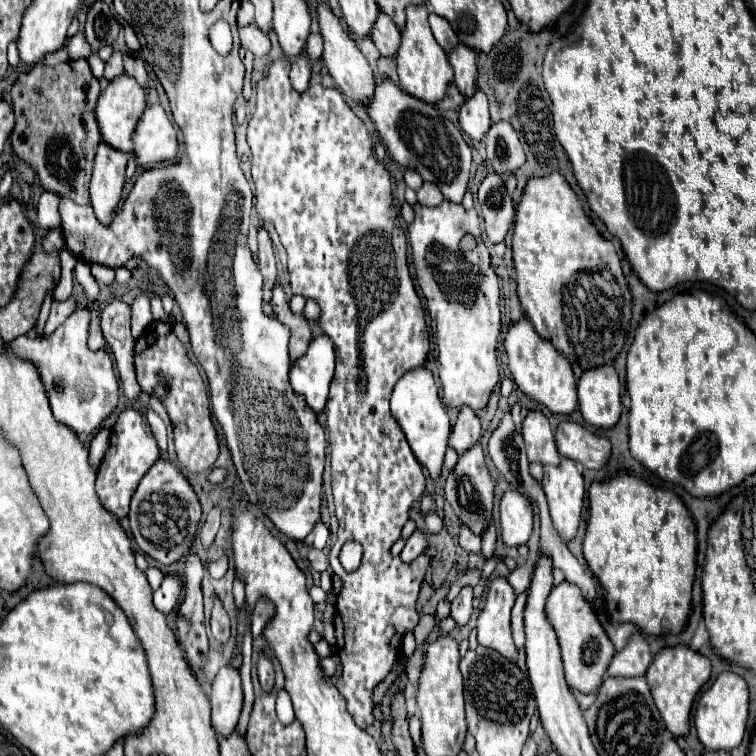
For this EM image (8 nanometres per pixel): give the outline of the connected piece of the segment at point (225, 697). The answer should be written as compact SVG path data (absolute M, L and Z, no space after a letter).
M232 664L220 668L220 672L216 674L210 690L210 704L212 704L212 724L218 736L228 736L238 724L244 704L240 670L234 668Z

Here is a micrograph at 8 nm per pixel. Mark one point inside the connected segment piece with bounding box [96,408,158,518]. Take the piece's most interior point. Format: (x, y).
(132, 451)

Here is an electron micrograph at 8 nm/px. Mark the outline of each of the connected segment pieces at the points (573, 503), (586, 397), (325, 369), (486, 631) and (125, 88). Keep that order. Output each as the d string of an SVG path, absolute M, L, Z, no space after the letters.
M562 458L558 466L544 466L542 486L558 536L564 542L572 540L580 524L584 500L584 478L576 462Z
M598 366L582 372L578 380L578 408L584 420L596 428L612 428L622 410L620 390L614 366Z
M326 336L310 342L304 358L296 360L290 368L290 382L296 394L304 396L306 404L320 414L328 400L328 386L334 376L334 348Z
M504 576L490 580L486 596L482 600L482 612L478 616L478 642L488 646L510 660L516 660L516 646L510 632L510 610L514 606L516 592Z
M120 74L118 78L114 78L108 88L100 94L98 106L96 106L96 120L100 126L100 134L102 140L108 144L114 144L114 148L122 150L122 152L130 152L132 150L132 138L138 126L140 116L146 110L146 90L128 74Z

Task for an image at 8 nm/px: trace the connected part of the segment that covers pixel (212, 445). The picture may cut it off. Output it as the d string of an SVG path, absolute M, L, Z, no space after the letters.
M152 322L140 334L140 338L136 340L134 360L136 360L136 378L138 378L138 384L140 384L142 392L148 392L148 394L156 396L164 404L164 408L166 408L166 412L172 420L173 430L175 430L175 450L179 462L182 462L182 466L190 472L208 470L218 458L216 430L214 430L214 424L210 422L210 412L208 412L208 392L206 392L206 386L202 382L202 376L200 376L198 368L190 362L188 352L180 344L180 340L174 334L172 326L166 324L166 322Z

